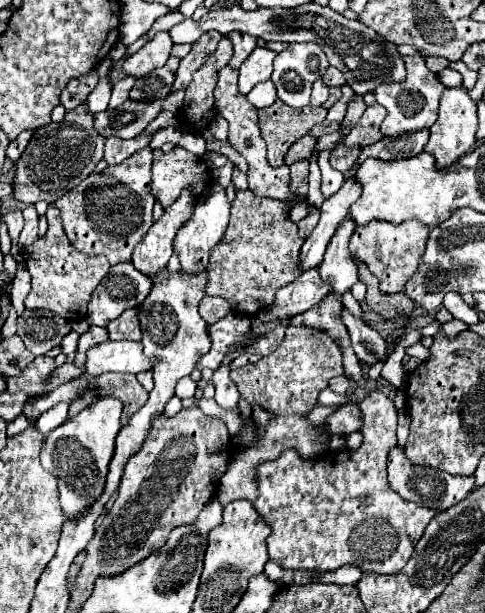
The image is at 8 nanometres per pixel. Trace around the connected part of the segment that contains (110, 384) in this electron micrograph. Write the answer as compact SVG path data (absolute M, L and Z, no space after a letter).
M105 373L103 377L97 377L95 381L91 381L89 387L95 387L99 397L111 395L111 397L117 397L123 401L123 405L125 405L123 425L131 419L131 415L135 411L139 411L139 407L149 397L149 393L139 385L135 375L131 375L131 373Z

